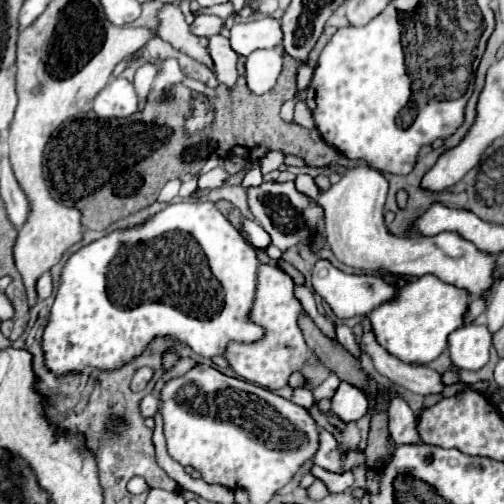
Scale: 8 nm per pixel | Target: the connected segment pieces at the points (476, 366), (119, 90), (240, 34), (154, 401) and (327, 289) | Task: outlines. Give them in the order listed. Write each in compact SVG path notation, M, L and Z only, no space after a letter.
M480 324L462 326L448 336L450 360L456 368L464 370L480 370L488 362L490 346L490 332Z
M114 78L96 98L94 98L94 112L104 118L124 118L132 116L138 110L138 98L132 82L124 78Z
M260 18L246 24L234 24L230 30L230 46L238 56L248 56L260 48L274 48L282 40L280 20Z
M142 398L140 400L140 414L146 416L154 416L158 410L158 398Z
M320 260L312 270L312 286L314 290L330 304L338 318L352 318L352 316L366 316L380 304L392 300L396 296L398 286L386 282L382 276L368 276L368 274L346 274L334 268L330 262Z

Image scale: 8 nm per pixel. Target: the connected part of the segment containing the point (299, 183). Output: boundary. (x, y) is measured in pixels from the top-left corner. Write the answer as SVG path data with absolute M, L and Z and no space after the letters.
M298 174L296 180L294 180L294 184L296 184L298 192L304 192L304 196L308 196L312 200L316 200L318 194L320 194L318 188L316 188L316 184L314 184L314 180L308 174Z

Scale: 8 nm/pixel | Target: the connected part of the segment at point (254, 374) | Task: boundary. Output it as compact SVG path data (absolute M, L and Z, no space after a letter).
M260 264L258 290L250 318L256 324L264 326L266 334L256 344L228 344L226 348L226 358L234 368L236 376L260 384L268 390L278 390L280 386L284 386L288 382L288 376L292 372L298 372L308 360L308 346L302 338L300 328L296 326L296 316L302 312L302 306L294 298L292 286L294 286L292 278L286 272L282 272L278 266Z

